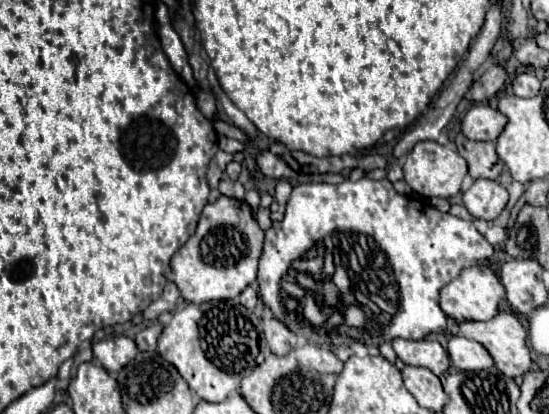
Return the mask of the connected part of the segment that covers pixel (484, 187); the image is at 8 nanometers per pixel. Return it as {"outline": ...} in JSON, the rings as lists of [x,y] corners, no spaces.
{"outline":[[[474,180],[472,188],[464,192],[466,210],[480,220],[494,220],[508,204],[506,188],[496,180]]]}

